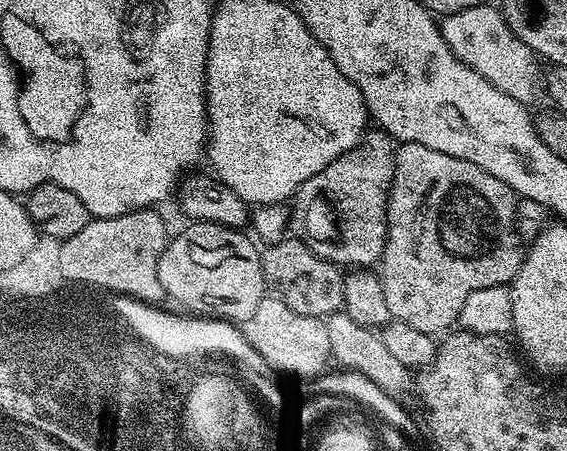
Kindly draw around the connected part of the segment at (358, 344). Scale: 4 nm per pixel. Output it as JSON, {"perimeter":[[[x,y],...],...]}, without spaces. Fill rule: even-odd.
{"perimeter":[[[336,313],[328,315],[325,319],[327,332],[329,333],[329,349],[331,350],[331,359],[339,362],[340,368],[348,371],[356,371],[387,394],[391,399],[395,399],[400,406],[410,408],[417,399],[417,383],[413,378],[412,368],[401,365],[397,357],[389,354],[389,349],[385,349],[385,341],[382,334],[376,333],[372,328],[357,325],[353,317],[345,313]]]}

